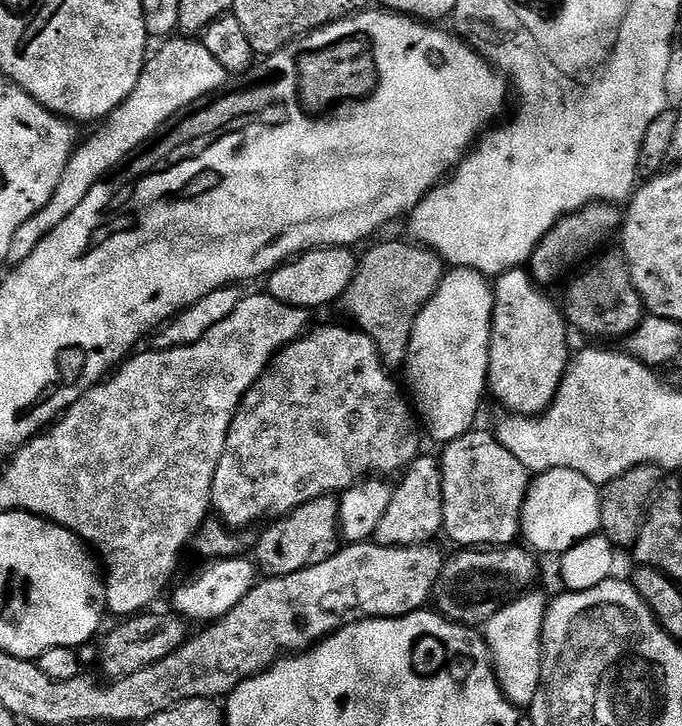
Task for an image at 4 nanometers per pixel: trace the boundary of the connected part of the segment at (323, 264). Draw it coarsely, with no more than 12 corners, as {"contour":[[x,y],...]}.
{"contour":[[348,248],[280,265],[267,293],[292,308],[339,301],[356,271]]}

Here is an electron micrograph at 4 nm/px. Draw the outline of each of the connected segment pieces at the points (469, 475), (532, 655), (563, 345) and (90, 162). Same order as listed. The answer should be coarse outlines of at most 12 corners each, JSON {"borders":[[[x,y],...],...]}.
{"borders":[[[491,431],[443,445],[443,535],[517,543],[530,473]],[[529,590],[482,626],[502,694],[531,709],[550,600]],[[523,267],[494,280],[487,391],[552,405],[569,325]],[[196,38],[165,39],[130,98],[77,143],[50,202],[10,238],[9,265],[169,118],[230,73]]]}

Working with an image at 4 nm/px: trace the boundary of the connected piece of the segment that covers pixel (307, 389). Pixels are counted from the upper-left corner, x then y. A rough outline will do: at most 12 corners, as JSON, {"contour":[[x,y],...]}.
{"contour":[[314,328],[241,398],[233,530],[403,473],[417,417],[365,332]]}

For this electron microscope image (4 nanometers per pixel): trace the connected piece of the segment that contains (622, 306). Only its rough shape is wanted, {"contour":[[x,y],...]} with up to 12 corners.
{"contour":[[597,255],[569,286],[575,331],[619,341],[646,309],[628,264]]}

